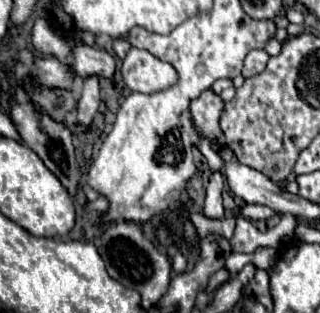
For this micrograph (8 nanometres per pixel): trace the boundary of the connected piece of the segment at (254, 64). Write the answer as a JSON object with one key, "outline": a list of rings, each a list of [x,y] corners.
{"outline":[[[255,49],[251,51],[247,57],[245,57],[245,65],[243,65],[243,77],[249,79],[249,77],[255,77],[257,73],[261,73],[265,69],[269,61],[269,55],[263,51],[263,49]]]}

